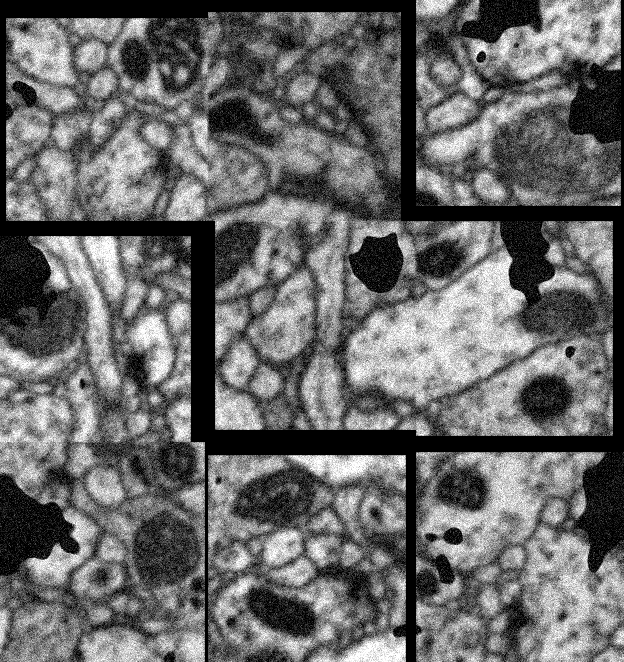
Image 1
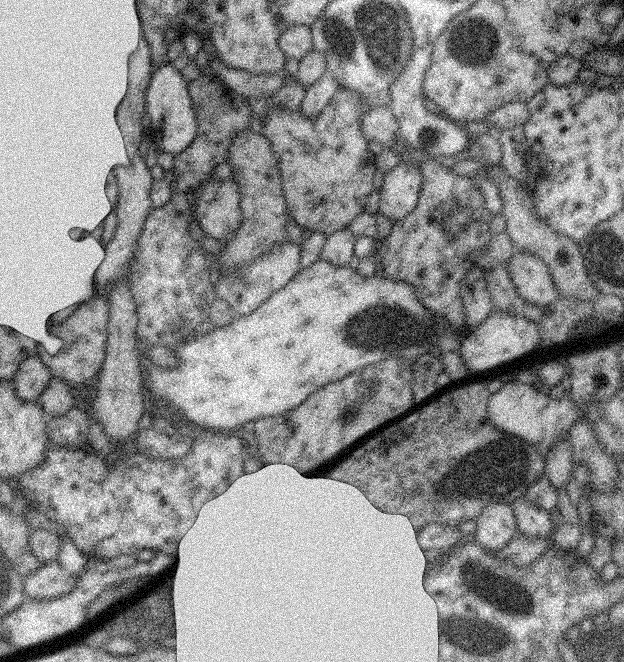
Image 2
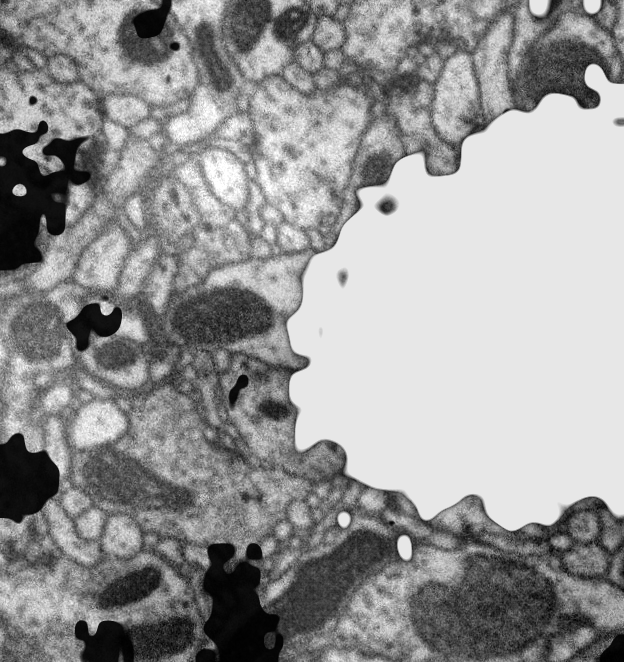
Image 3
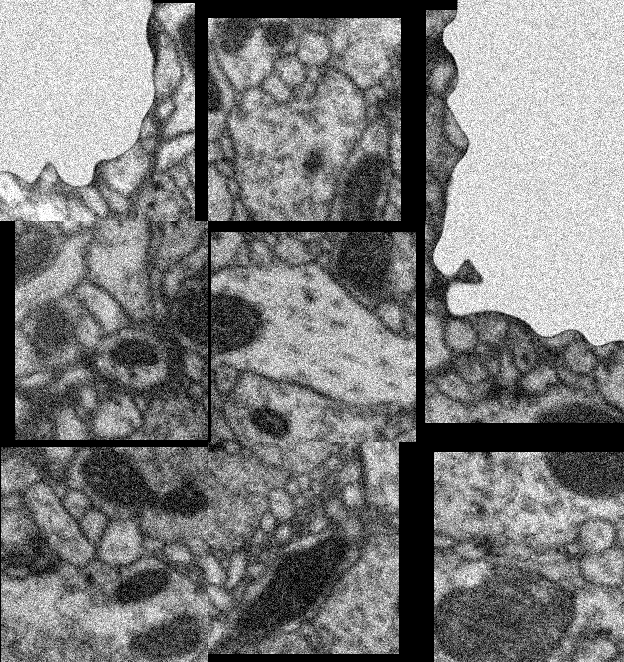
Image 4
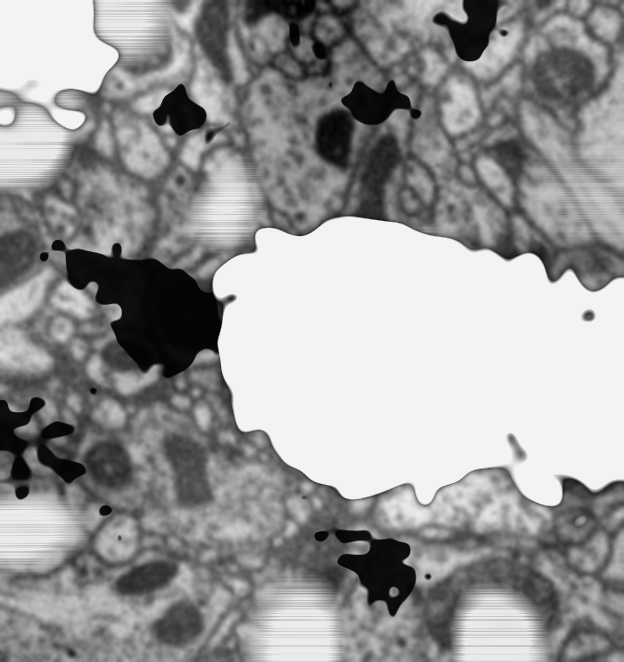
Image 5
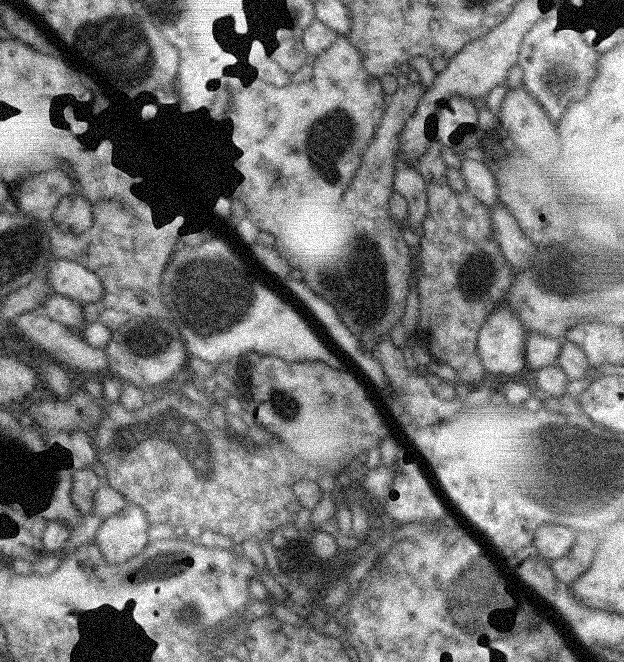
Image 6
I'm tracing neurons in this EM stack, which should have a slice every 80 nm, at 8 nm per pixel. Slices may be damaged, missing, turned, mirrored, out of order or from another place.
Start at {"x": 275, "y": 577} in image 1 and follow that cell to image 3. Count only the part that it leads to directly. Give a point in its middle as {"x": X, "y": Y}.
{"x": 63, "y": 531}

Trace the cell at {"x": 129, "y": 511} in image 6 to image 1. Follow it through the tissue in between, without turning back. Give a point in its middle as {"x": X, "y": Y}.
{"x": 283, "y": 546}

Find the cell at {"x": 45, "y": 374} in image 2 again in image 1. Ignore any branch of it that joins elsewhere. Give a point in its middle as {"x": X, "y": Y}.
{"x": 238, "y": 363}

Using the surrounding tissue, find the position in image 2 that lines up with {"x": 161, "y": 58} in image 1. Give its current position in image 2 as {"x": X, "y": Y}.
{"x": 367, "y": 46}

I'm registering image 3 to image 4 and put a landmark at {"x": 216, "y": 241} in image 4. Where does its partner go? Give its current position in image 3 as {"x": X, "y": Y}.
{"x": 214, "y": 230}

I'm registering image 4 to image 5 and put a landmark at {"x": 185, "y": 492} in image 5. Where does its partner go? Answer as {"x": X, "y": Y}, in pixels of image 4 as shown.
{"x": 186, "y": 497}

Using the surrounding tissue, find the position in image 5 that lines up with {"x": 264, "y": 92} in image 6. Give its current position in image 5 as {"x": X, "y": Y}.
{"x": 277, "y": 81}

